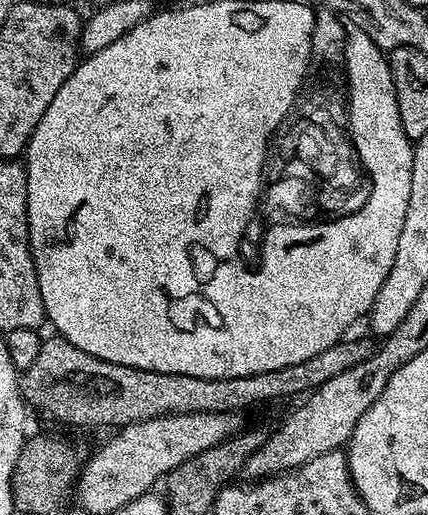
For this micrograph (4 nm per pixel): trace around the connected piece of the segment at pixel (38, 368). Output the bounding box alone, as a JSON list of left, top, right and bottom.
[20,334,375,428]

